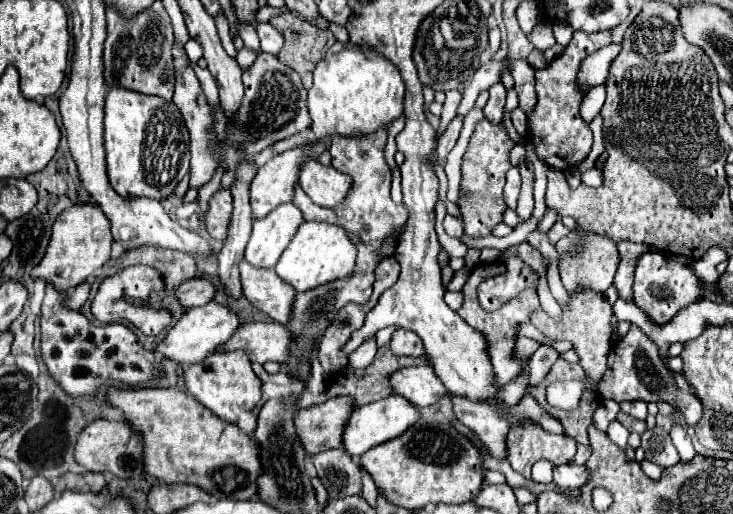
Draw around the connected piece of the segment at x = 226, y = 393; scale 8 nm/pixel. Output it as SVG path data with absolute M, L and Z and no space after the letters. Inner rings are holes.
M232 351L232 353L212 353L204 361L196 365L188 365L184 371L184 383L188 393L206 405L212 413L228 423L236 423L242 411L250 411L260 401L260 379L250 367L246 353Z

